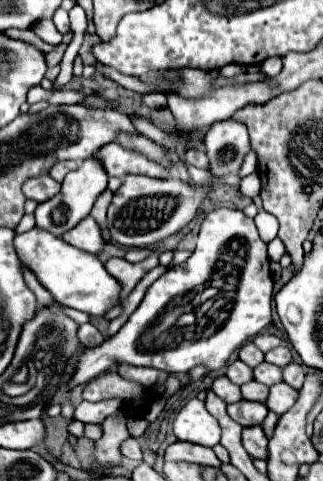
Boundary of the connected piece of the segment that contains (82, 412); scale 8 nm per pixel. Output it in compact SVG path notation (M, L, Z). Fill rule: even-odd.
M108 399L108 401L100 401L100 403L82 401L74 411L74 419L82 421L82 423L102 423L106 417L110 417L112 413L116 413L120 409L122 409L122 403L116 399Z

